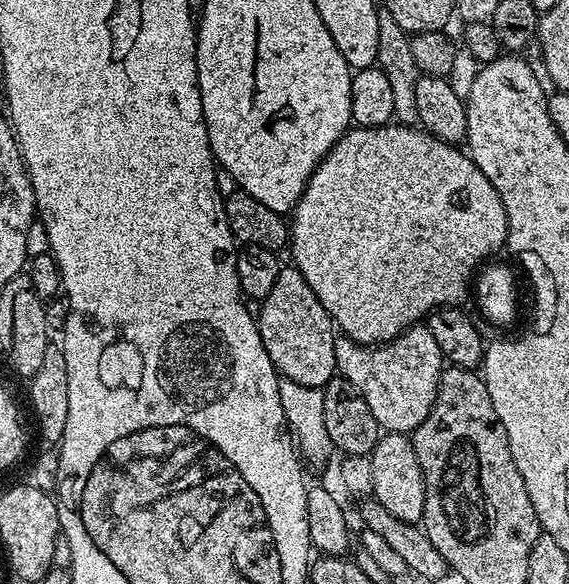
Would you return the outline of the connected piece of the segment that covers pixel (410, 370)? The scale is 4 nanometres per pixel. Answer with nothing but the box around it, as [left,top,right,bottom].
[335,322,445,434]

